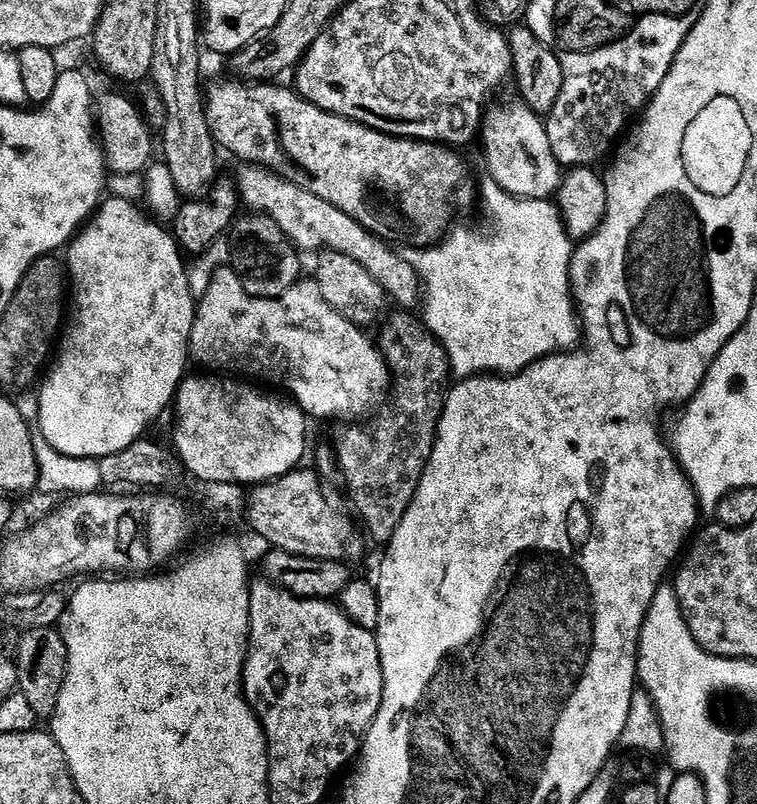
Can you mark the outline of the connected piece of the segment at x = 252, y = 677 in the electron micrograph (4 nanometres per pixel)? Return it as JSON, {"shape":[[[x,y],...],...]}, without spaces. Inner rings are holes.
{"shape":[[[271,582],[251,585],[253,601],[252,634],[248,659],[244,662],[242,673],[242,690],[249,701],[254,702],[259,696],[386,696],[384,661],[382,659],[382,644],[377,633],[370,628],[363,628],[352,621],[340,607],[332,600],[307,600],[305,596],[296,596]]]}

